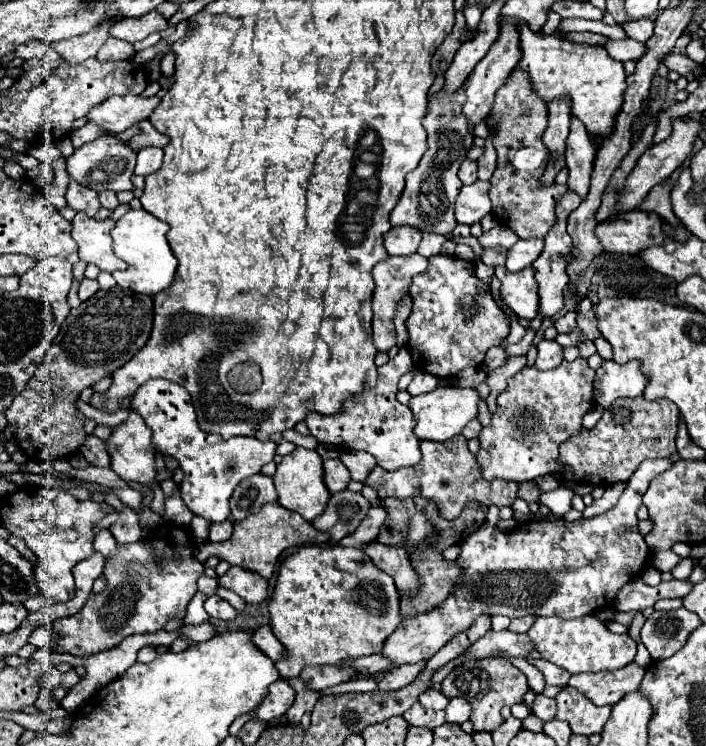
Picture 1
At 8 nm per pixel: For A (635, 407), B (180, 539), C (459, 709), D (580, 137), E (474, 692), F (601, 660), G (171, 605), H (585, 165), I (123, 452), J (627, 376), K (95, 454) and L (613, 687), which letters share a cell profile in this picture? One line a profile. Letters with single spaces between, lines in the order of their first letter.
A
B G
C
D H
E
F
I
J
K
L

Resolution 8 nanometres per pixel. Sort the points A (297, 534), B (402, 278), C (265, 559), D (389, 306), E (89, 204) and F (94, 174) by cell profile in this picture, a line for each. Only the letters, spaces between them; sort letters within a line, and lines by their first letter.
A C
B D
E
F

